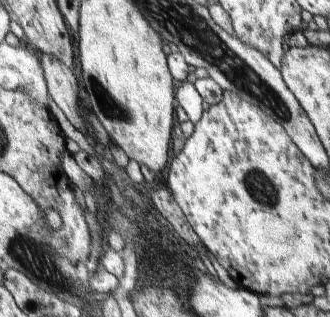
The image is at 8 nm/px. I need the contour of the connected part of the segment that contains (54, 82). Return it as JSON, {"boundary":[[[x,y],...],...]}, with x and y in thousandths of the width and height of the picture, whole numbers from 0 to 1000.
{"boundary":[[[112,164],[121,180],[148,300],[188,347],[221,401],[248,420],[255,363],[242,360],[236,325],[236,256],[215,218],[152,167]]]}

